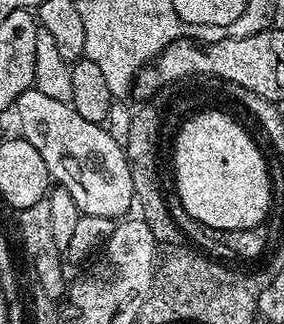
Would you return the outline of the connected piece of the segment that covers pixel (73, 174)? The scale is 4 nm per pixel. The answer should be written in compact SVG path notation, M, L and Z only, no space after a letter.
M35 87L19 94L16 112L20 135L39 150L50 181L75 198L75 206L79 206L82 216L116 221L128 213L125 211L129 207L134 207L131 170L127 166L125 149L122 141L108 132L108 127L87 122L72 104L58 102Z

